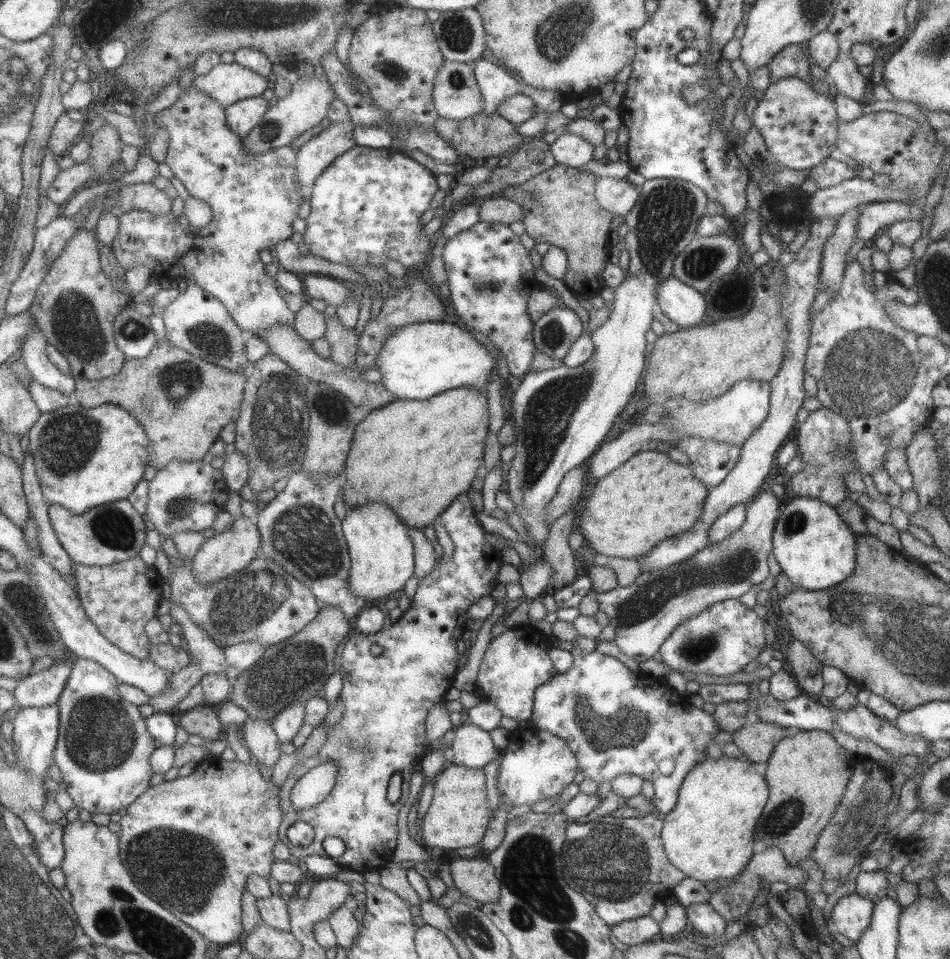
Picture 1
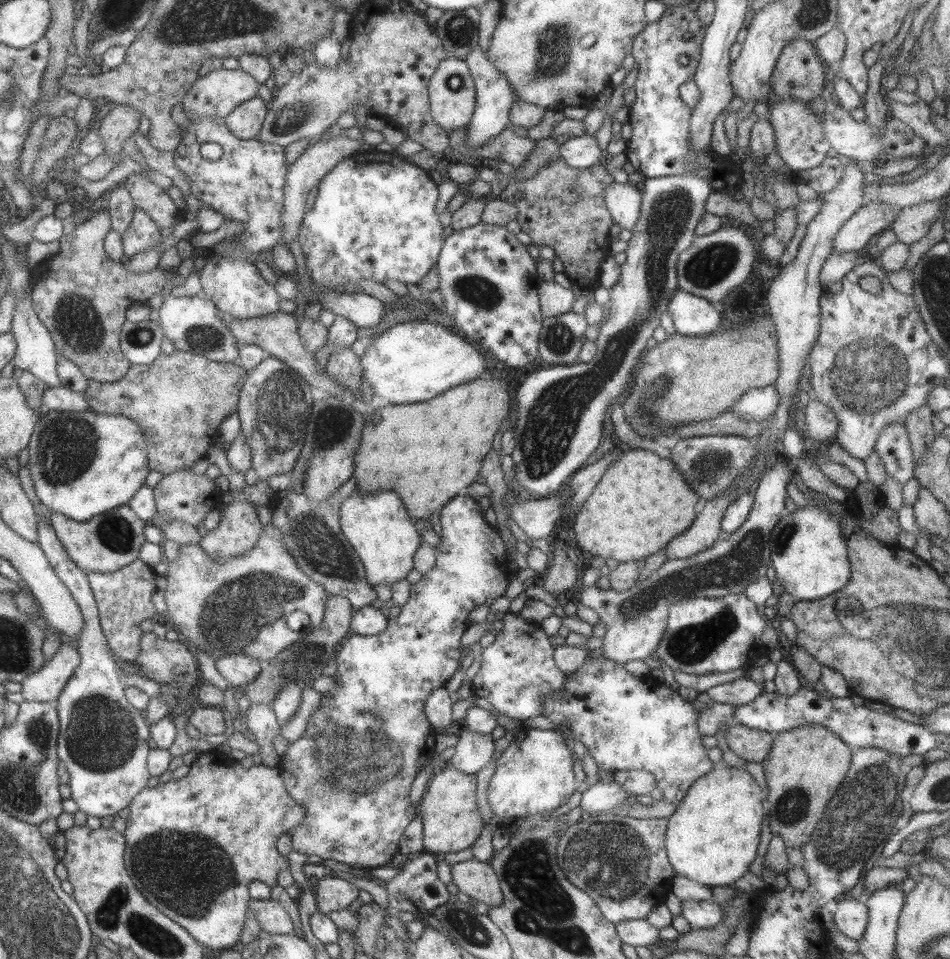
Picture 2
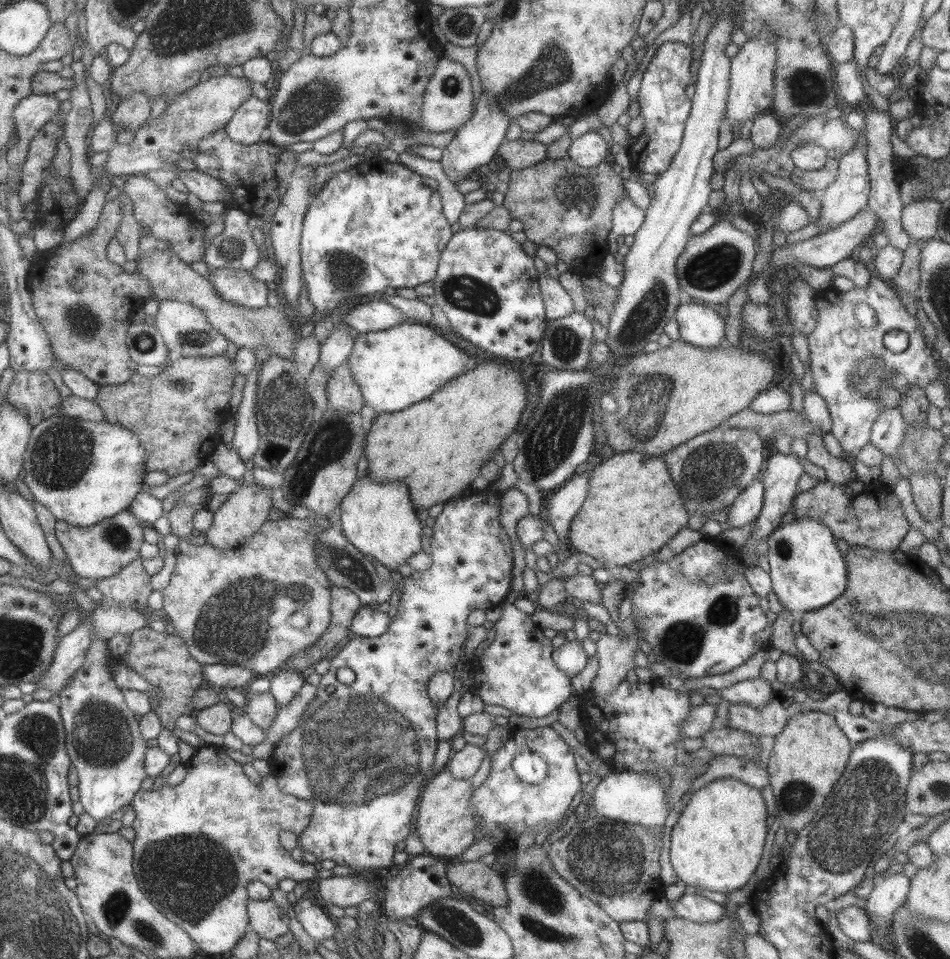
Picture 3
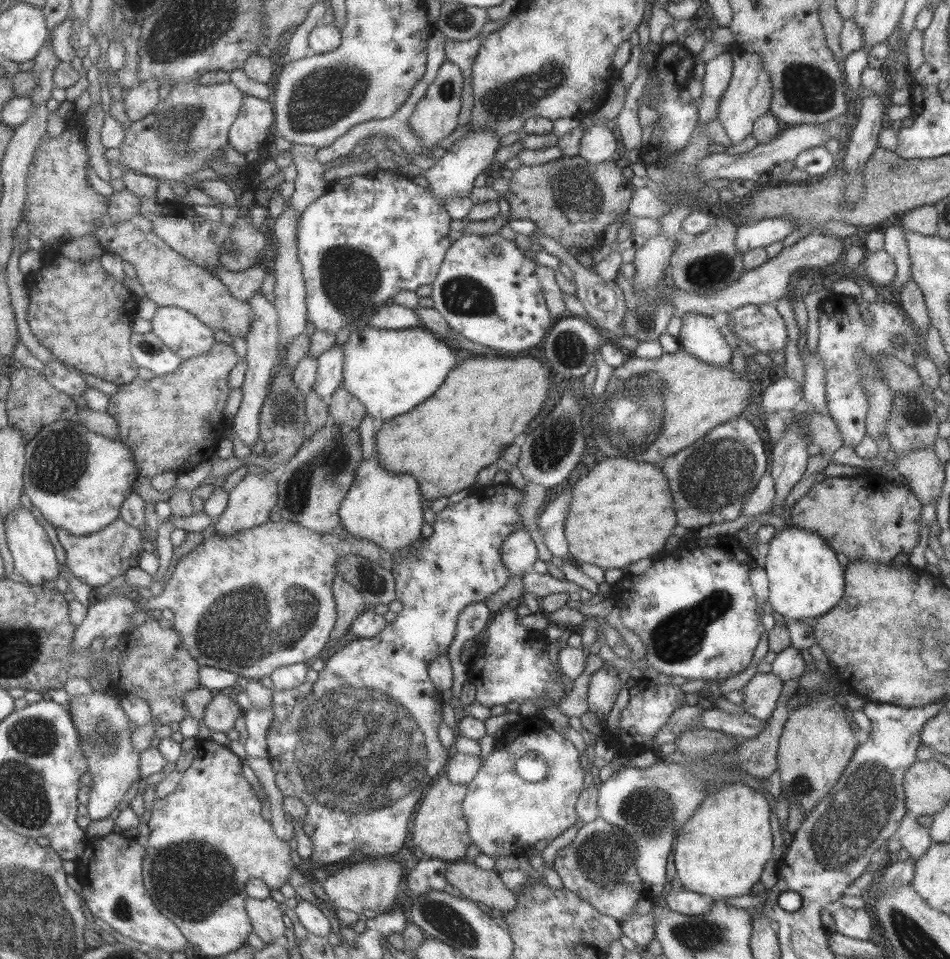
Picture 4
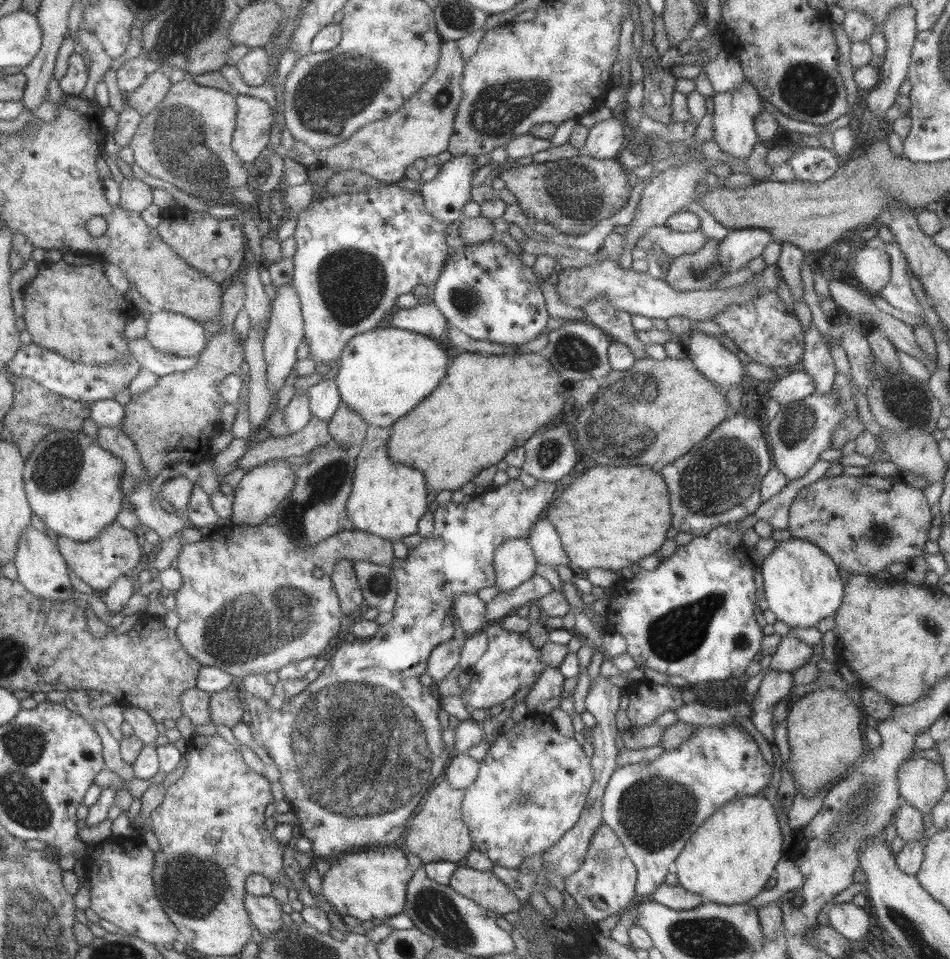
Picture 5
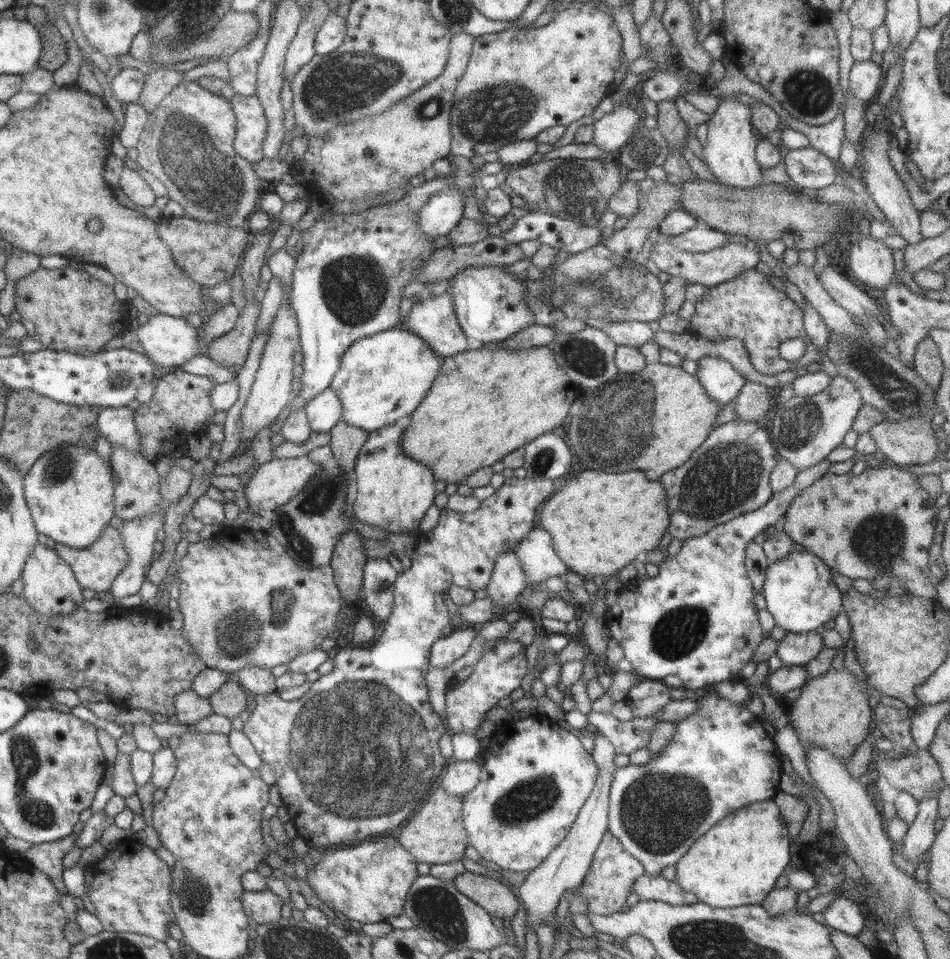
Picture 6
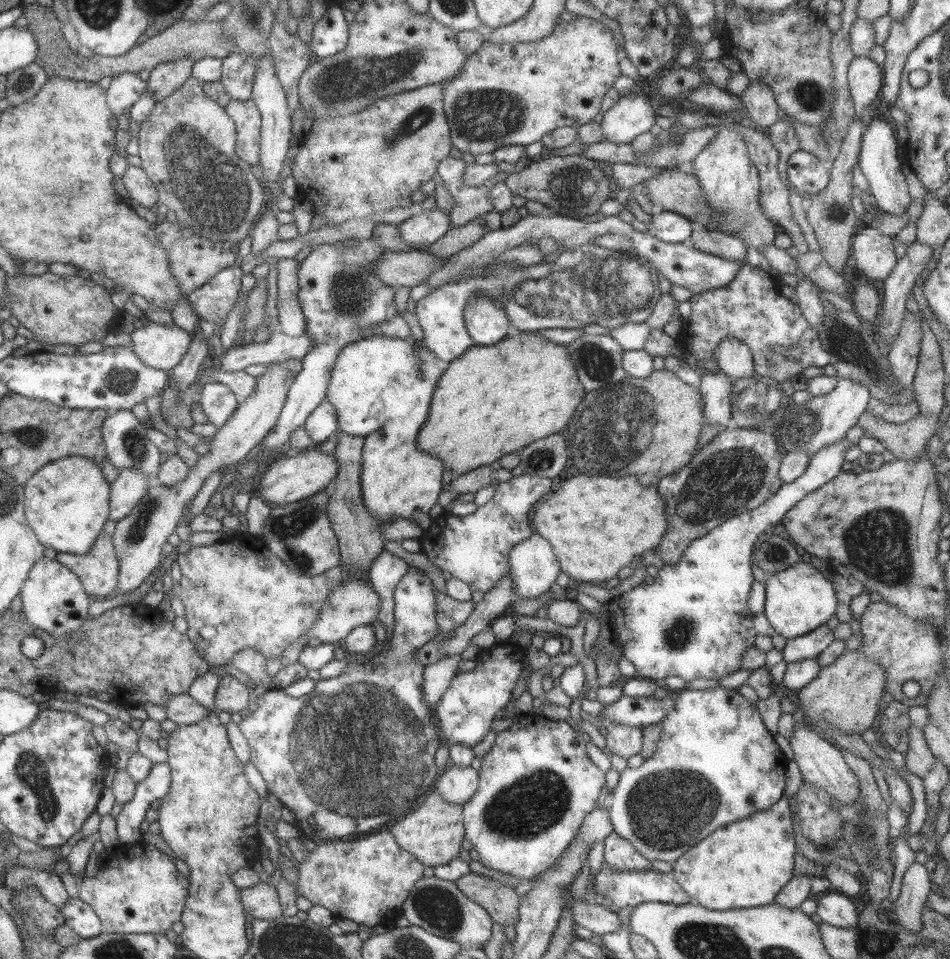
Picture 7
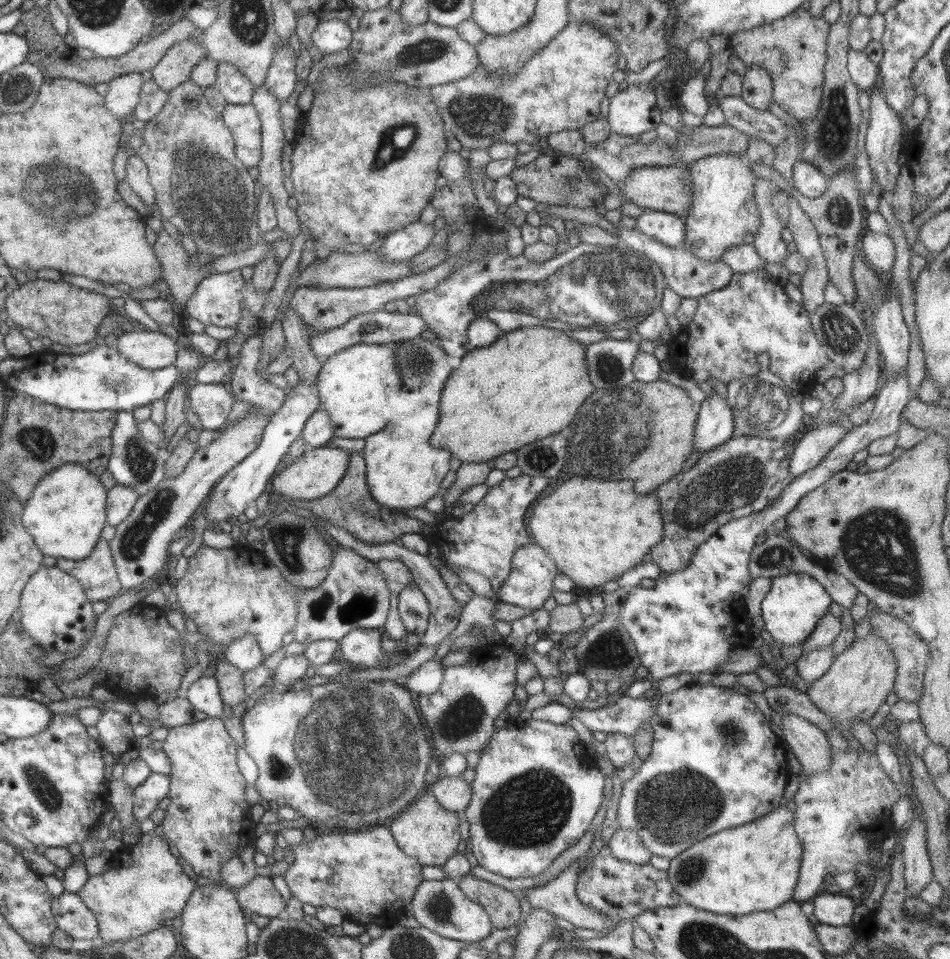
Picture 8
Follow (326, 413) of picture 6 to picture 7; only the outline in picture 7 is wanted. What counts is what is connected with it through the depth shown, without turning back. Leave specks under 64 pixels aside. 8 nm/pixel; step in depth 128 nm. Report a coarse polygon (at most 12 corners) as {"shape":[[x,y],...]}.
{"shape":[[321,402],[302,427],[314,446],[337,432],[335,410]]}

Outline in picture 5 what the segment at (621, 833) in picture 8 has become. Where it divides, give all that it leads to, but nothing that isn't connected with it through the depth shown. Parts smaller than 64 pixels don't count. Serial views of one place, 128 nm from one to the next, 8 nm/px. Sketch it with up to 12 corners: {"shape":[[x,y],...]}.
{"shape":[[602,823],[563,879],[589,922],[635,896],[636,869]]}

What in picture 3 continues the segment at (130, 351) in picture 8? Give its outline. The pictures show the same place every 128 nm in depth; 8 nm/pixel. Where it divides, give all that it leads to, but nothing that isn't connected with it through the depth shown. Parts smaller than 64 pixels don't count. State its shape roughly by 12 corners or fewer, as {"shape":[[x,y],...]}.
{"shape":[[159,300],[154,326],[177,357],[225,354],[227,338],[187,302]]}

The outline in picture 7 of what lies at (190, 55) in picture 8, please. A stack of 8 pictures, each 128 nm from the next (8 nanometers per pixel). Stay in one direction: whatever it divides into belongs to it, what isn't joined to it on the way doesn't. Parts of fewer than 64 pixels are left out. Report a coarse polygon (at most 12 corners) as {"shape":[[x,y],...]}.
{"shape":[[191,57],[155,65],[146,92],[155,102],[169,96],[190,77]]}

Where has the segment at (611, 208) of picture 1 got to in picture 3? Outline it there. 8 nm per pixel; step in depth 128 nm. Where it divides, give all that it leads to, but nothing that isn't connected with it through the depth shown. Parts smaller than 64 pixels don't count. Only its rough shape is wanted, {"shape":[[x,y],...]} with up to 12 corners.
{"shape":[[627,194],[611,210],[608,248],[616,238],[635,234],[643,211]]}

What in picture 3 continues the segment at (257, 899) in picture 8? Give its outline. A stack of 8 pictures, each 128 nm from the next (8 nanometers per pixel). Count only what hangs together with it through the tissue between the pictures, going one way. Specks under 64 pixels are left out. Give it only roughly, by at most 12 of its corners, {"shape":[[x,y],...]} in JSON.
{"shape":[[272,899],[246,901],[248,927],[260,938],[287,933],[292,916]]}

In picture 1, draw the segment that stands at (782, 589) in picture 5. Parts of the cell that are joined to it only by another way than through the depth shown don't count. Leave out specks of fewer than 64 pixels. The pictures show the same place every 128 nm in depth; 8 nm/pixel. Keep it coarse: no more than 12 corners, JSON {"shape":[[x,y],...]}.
{"shape":[[783,502],[772,553],[793,587],[855,568],[855,534],[830,505]]}

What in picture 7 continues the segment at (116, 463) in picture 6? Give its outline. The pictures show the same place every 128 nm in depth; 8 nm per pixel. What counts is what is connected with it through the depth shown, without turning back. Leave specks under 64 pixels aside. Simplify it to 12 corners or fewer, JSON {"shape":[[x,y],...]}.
{"shape":[[137,468],[109,483],[108,519],[129,515],[153,478]]}

